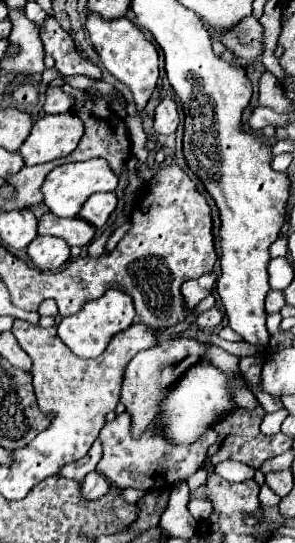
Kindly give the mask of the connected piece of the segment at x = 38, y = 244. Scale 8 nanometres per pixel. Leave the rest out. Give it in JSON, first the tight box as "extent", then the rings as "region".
{"extent":[26,237,70,271],"region":[[[36,237],[26,251],[30,261],[42,271],[58,269],[70,257],[70,247],[58,237]]]}

